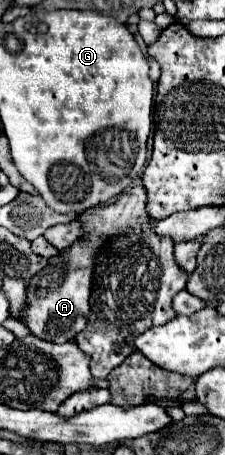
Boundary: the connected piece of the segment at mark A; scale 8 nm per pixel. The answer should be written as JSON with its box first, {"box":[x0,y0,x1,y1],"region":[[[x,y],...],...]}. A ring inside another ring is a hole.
{"box":[26,187,154,343],"region":[[[132,187],[126,189],[114,203],[88,209],[76,217],[82,225],[82,239],[70,245],[66,251],[60,251],[56,257],[48,259],[48,265],[36,273],[28,285],[28,303],[30,317],[26,317],[26,327],[40,339],[66,343],[74,341],[74,337],[88,325],[90,315],[90,293],[92,293],[92,277],[100,251],[108,243],[108,239],[116,235],[124,235],[128,231],[146,231],[152,227],[154,219],[146,209],[146,189]]]}

